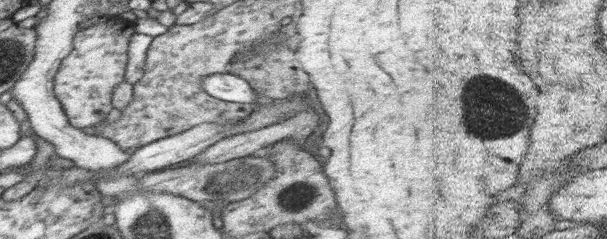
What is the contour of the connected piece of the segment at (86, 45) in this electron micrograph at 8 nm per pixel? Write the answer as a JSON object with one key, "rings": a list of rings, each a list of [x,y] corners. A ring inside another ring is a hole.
{"rings":[[[113,16],[76,33],[71,53],[61,62],[54,76],[54,94],[73,127],[90,128],[105,120],[114,107],[112,91],[123,81],[126,73],[128,43],[135,34],[133,25],[133,22]]]}

